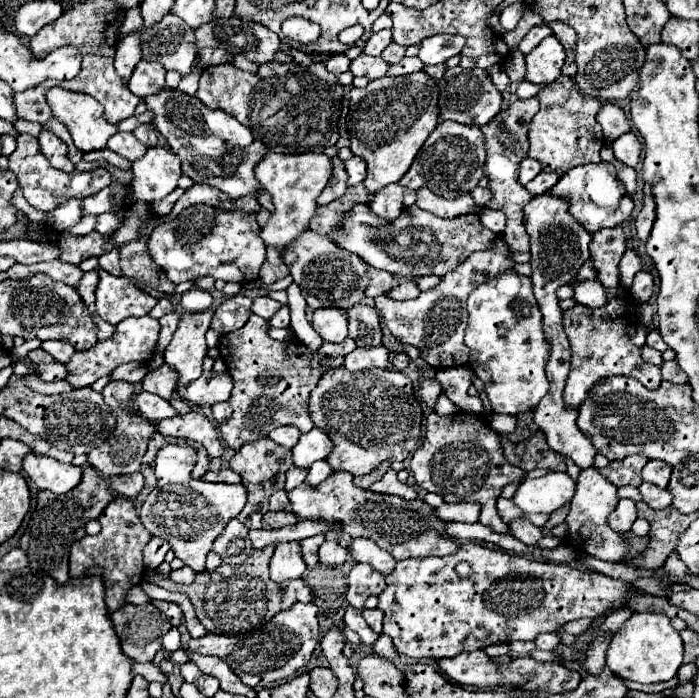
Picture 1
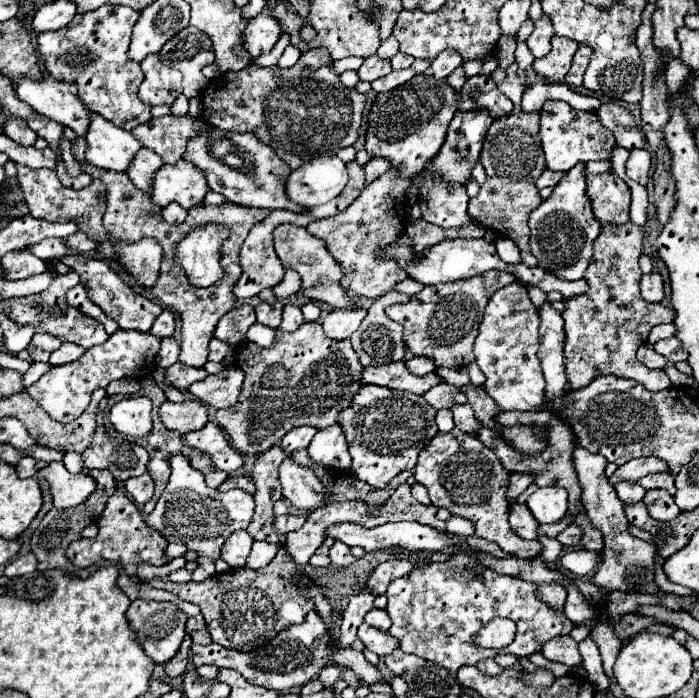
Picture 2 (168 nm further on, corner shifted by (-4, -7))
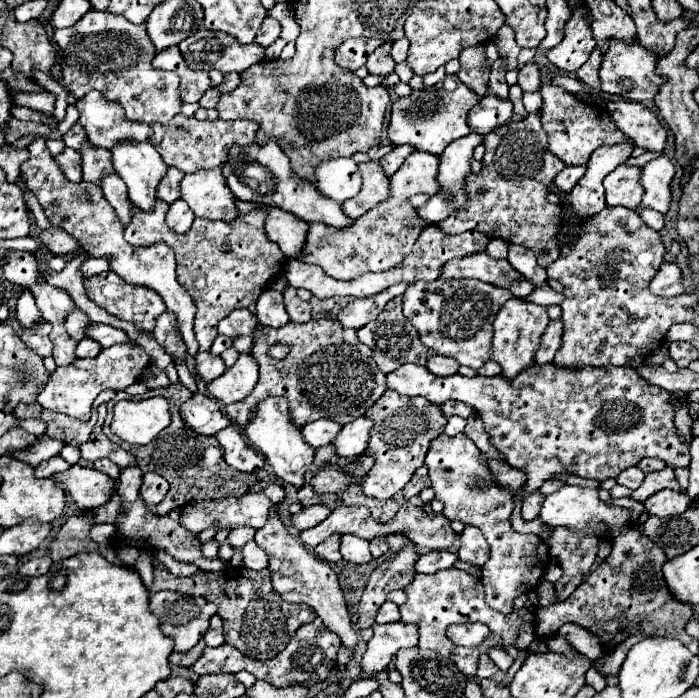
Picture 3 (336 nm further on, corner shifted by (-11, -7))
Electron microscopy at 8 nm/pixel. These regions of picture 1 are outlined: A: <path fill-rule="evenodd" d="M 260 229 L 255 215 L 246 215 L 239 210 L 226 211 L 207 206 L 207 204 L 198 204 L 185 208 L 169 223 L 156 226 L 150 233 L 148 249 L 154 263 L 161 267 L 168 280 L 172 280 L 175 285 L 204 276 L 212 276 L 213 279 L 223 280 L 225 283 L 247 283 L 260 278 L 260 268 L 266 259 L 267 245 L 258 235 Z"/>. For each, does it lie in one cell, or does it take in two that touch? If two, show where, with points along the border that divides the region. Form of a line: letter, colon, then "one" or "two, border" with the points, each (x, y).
A: one

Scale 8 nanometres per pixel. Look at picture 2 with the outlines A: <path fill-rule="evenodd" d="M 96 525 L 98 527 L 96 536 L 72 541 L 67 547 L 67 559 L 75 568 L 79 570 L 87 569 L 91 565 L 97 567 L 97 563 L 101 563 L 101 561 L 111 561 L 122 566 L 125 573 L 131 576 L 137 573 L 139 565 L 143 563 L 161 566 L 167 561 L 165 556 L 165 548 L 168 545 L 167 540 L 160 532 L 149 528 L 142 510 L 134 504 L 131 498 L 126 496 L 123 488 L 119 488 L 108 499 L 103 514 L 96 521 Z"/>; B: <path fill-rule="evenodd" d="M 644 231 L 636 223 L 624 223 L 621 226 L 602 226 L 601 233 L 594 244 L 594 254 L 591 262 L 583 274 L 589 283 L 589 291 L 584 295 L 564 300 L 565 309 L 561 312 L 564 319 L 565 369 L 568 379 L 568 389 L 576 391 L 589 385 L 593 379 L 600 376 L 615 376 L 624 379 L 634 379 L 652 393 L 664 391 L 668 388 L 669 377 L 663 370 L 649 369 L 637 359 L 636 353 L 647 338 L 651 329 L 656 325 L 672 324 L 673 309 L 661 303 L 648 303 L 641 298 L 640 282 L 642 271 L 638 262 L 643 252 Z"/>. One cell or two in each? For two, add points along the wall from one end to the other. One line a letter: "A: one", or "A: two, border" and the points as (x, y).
A: one
B: one

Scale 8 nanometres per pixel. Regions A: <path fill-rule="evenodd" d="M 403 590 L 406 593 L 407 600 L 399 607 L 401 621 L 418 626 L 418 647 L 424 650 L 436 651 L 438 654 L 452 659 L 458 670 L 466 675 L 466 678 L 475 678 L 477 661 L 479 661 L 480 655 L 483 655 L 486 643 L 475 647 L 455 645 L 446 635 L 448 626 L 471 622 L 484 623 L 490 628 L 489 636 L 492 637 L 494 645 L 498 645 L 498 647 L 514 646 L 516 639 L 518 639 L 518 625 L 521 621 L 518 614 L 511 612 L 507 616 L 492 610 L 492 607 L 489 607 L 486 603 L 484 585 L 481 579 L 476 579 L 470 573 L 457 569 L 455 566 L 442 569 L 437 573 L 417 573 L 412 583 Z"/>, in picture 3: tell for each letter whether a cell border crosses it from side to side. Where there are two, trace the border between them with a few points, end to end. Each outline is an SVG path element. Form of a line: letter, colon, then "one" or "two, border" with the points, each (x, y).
A: one

